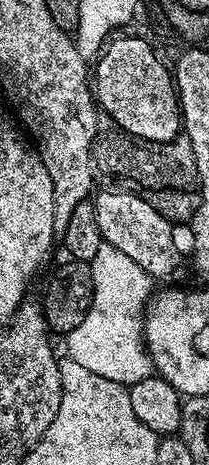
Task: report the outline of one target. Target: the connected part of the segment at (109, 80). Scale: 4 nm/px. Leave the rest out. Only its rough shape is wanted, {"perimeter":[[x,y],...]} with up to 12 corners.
{"perimeter":[[145,36],[117,37],[92,69],[99,110],[139,141],[184,123]]}

